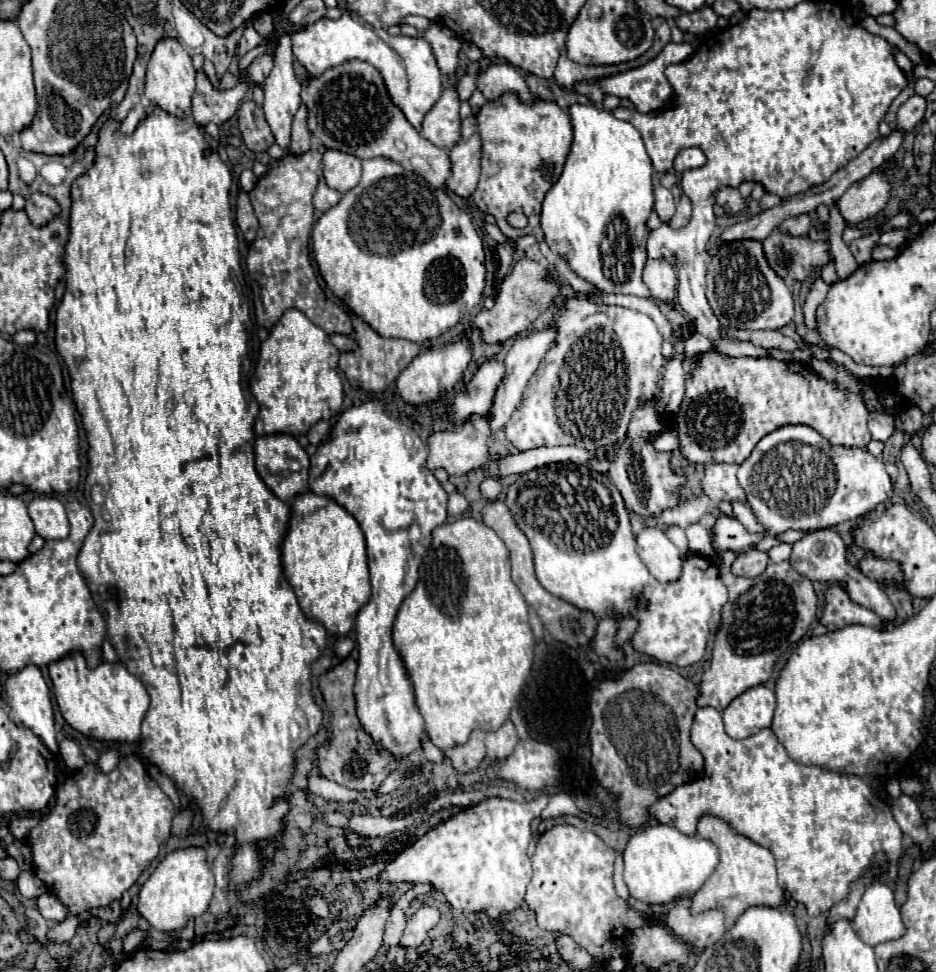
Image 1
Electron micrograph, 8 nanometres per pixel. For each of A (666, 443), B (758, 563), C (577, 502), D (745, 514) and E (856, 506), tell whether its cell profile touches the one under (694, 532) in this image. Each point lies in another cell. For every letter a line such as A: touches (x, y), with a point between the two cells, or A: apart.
A: apart
B: apart
C: touches (702, 556)
D: apart
E: touches (713, 545)

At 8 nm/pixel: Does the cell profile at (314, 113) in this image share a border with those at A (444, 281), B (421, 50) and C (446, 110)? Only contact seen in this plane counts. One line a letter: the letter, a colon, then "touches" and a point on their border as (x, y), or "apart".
A: touches (405, 168)
B: touches (383, 81)
C: touches (430, 141)

